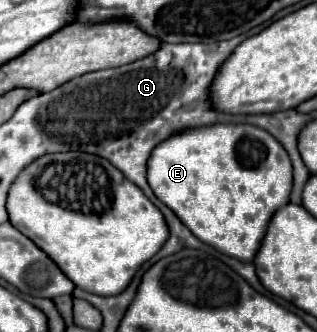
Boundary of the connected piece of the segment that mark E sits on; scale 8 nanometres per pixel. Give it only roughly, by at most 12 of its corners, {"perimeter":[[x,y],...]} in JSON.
{"perimeter":[[254,125],[178,135],[150,187],[206,245],[252,263],[290,203],[286,149]]}

